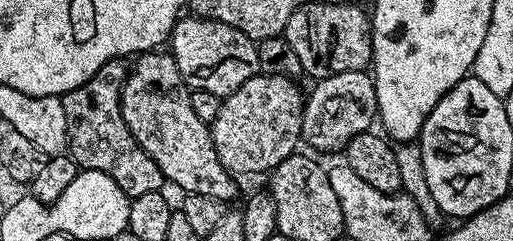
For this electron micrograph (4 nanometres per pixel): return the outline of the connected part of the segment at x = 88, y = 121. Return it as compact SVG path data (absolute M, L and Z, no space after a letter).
M123 60L105 63L84 85L61 96L68 121L68 155L79 168L108 173L128 196L162 191L164 180L156 161L130 136L122 120L122 84L128 74Z

